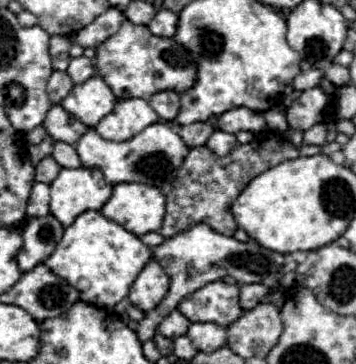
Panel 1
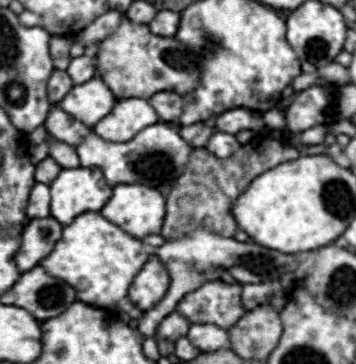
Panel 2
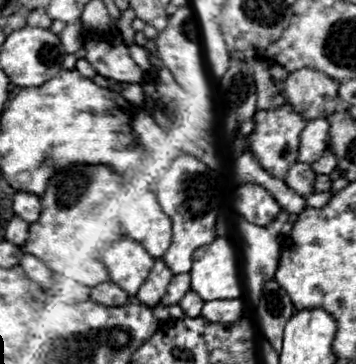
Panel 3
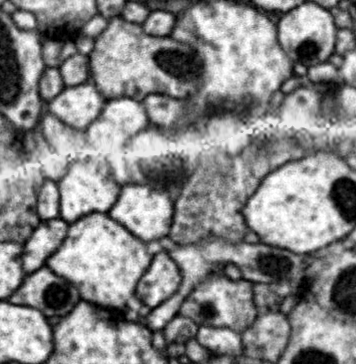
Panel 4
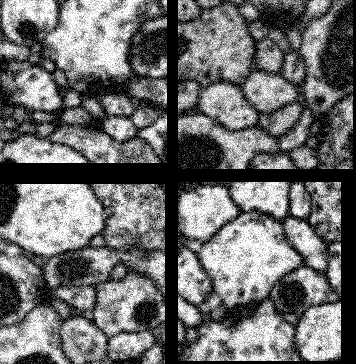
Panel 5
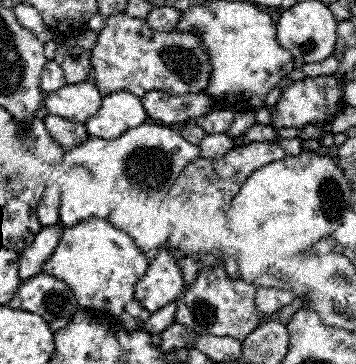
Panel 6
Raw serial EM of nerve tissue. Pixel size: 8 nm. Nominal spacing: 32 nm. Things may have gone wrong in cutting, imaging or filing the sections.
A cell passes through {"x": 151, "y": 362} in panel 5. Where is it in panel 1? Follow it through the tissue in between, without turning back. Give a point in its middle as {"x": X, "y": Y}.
{"x": 183, "y": 348}

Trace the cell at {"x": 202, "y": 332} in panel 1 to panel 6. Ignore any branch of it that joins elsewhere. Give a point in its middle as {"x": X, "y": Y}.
{"x": 222, "y": 349}

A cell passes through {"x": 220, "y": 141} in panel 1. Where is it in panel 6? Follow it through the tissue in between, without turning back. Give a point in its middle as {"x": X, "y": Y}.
{"x": 215, "y": 146}

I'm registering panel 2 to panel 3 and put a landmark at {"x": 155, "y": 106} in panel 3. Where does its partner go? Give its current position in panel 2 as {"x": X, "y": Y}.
{"x": 259, "y": 134}

